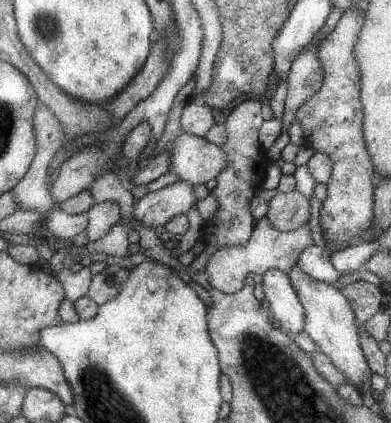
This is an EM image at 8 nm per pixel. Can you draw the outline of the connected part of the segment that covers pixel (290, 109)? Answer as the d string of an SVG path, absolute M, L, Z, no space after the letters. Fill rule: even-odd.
M317 30L309 48L292 60L287 78L287 93L284 99L283 124L285 126L294 119L297 109L321 88L323 73L321 63L315 56L317 44L327 36L325 30Z

